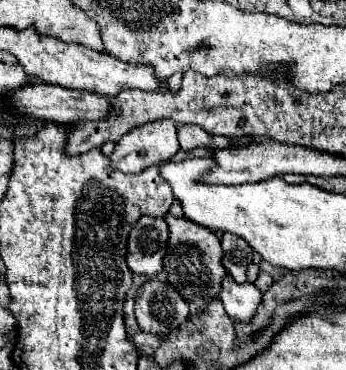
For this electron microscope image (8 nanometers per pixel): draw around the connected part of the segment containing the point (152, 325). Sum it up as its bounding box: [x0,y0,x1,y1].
[134,279,188,335]

